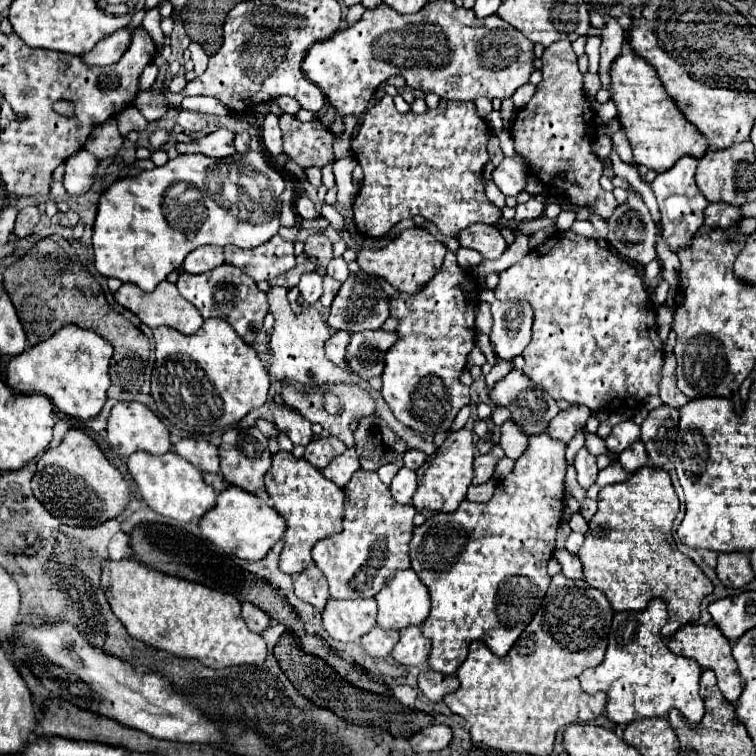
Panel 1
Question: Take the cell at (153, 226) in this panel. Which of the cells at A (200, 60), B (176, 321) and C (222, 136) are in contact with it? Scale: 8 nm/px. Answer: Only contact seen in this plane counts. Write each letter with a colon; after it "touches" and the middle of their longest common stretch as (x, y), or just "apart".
A: apart
B: touches (142, 289)
C: touches (207, 156)

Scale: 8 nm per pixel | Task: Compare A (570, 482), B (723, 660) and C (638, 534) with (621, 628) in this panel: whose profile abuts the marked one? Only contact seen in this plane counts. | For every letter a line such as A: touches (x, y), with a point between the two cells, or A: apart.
A: apart
B: touches (682, 655)
C: touches (646, 607)

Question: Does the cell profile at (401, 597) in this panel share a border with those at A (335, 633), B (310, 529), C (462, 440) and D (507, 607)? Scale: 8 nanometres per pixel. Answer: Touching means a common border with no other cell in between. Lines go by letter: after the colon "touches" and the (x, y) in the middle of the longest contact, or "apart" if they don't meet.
A: touches (377, 610)
B: apart
C: apart
D: touches (428, 592)

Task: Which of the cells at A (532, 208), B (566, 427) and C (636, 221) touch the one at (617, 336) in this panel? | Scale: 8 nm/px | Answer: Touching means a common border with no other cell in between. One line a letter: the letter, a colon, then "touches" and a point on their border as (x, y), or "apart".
A: apart
B: touches (583, 405)
C: touches (625, 258)

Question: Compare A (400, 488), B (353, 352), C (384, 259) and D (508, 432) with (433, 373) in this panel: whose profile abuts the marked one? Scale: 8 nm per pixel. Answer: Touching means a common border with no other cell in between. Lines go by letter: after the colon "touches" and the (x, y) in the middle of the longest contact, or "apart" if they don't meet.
A: apart
B: touches (386, 352)
C: touches (428, 281)
D: apart

